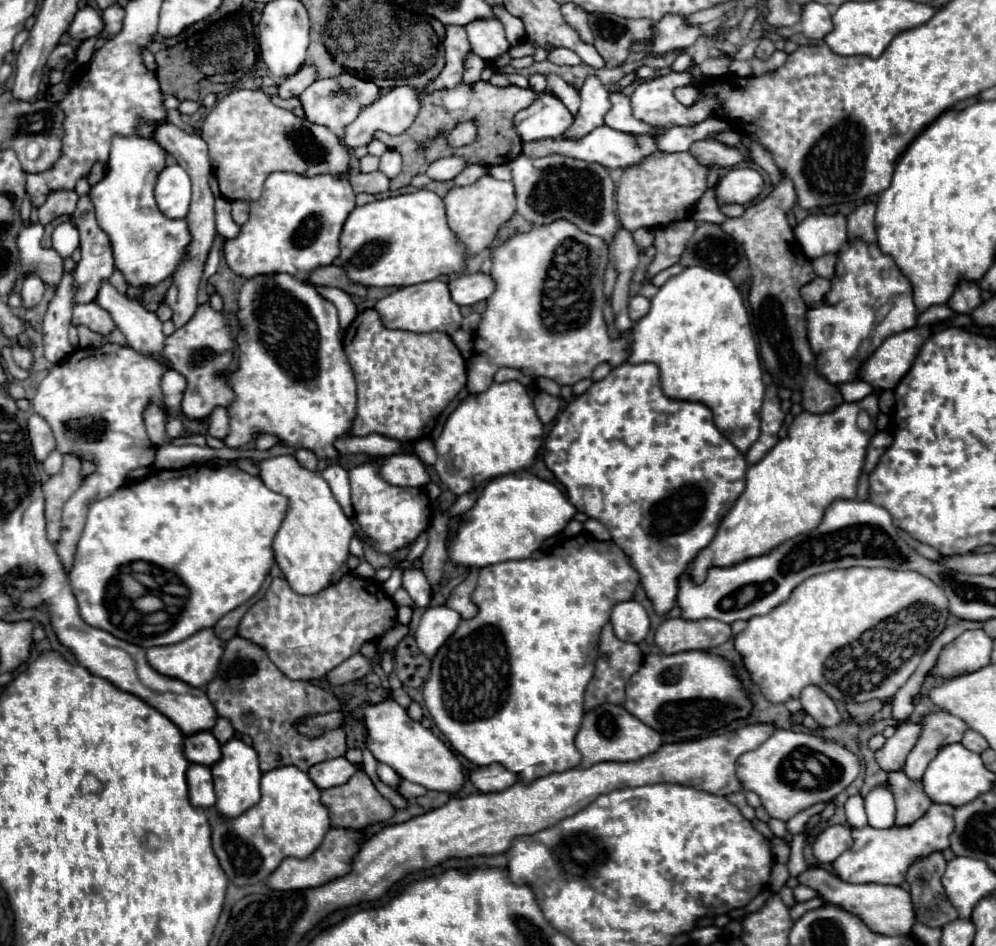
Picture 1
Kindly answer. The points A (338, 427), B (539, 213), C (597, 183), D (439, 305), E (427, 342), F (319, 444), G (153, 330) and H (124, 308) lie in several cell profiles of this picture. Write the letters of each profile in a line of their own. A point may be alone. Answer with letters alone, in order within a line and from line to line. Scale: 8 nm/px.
A F
B C
D
E
G H

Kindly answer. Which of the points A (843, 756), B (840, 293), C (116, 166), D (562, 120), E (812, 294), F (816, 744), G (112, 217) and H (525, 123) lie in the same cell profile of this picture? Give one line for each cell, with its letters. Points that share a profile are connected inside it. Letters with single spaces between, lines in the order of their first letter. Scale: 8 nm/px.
A F
B
C G
D H
E

